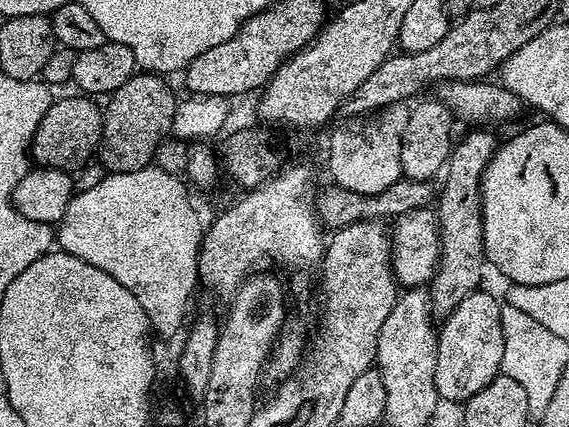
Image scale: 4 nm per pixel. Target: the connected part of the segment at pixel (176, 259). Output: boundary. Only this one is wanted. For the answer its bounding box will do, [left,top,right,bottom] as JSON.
[58,165,205,339]

